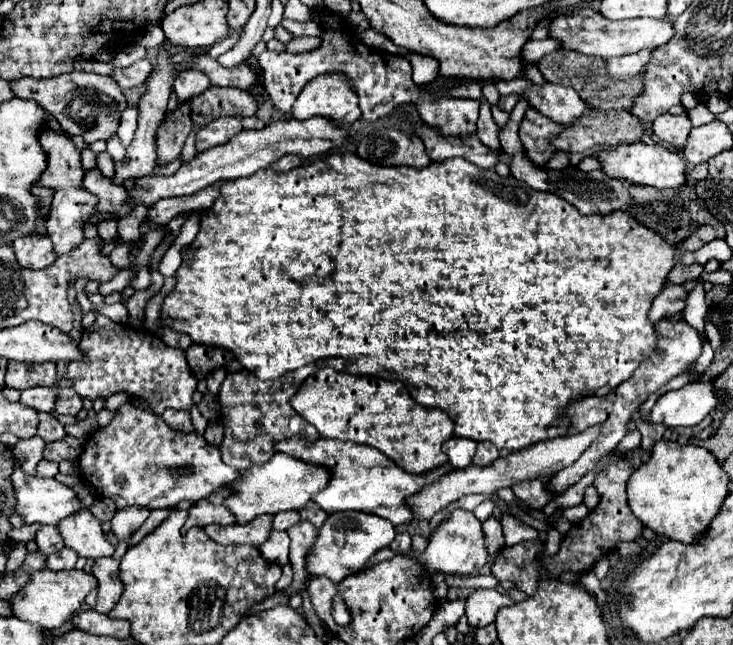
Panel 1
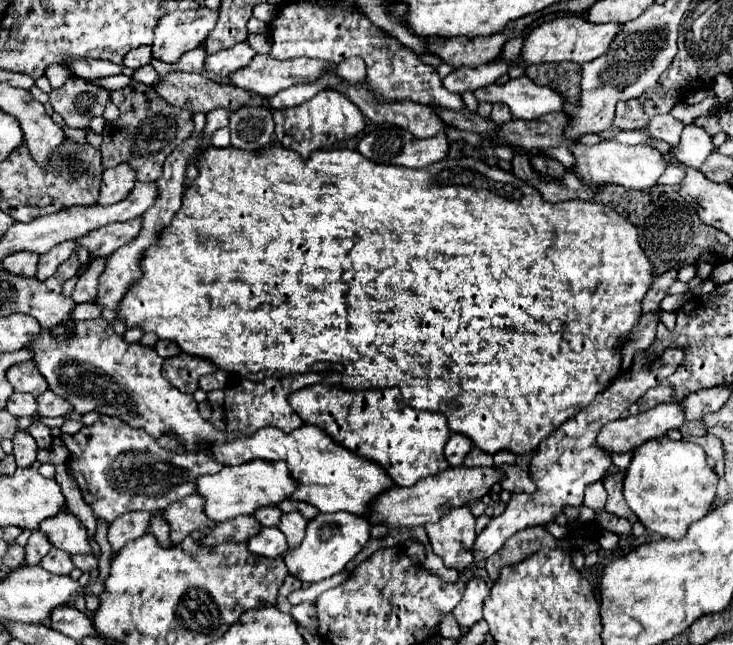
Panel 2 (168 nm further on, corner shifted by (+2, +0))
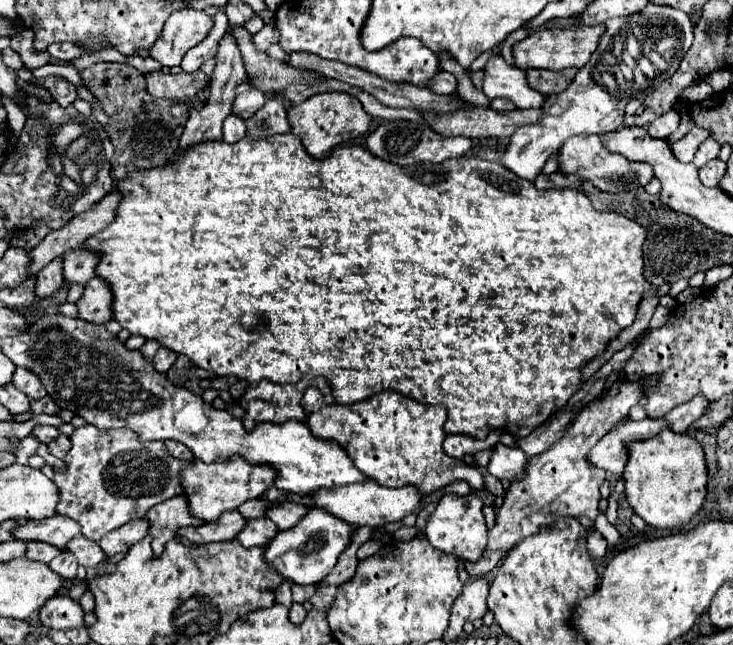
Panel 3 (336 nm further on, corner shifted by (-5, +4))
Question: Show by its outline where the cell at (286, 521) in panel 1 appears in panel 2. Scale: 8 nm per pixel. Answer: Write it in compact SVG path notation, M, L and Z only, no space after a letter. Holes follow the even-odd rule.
M273 506L273 508L261 508L261 512L255 512L253 516L255 516L263 526L277 526L279 520L281 520L281 516L283 516L283 512L281 512L277 506Z

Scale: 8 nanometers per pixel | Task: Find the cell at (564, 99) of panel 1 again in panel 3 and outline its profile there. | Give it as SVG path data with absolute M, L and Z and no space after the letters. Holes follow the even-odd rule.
M492 56L484 66L484 94L494 98L508 98L516 104L516 108L540 108L546 96L540 96L528 88L524 80L524 70L510 66L502 56Z

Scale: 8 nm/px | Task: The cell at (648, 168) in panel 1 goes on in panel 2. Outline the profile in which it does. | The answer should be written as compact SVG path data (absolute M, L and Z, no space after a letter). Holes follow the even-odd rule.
M603 142L597 146L581 146L577 144L573 148L573 154L577 158L577 172L587 184L603 186L603 184L619 184L625 188L633 190L649 190L657 184L659 176L667 168L667 160L661 156L659 150L647 146L647 144L637 144L637 146L625 146L619 142Z

